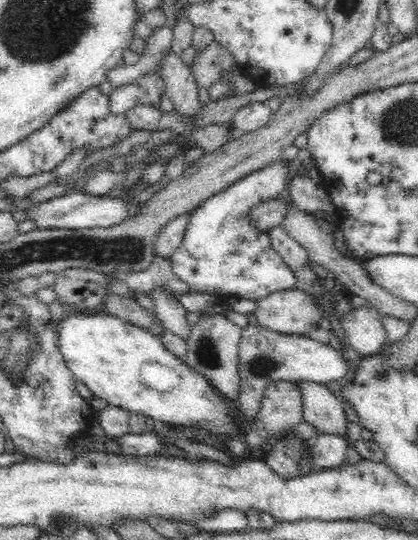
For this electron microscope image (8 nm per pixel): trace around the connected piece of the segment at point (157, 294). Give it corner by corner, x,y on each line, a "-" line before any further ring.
152,289
152,292
154,312
161,319
165,329
187,342
192,333
191,324
186,318
187,311
176,300
176,293
170,289

